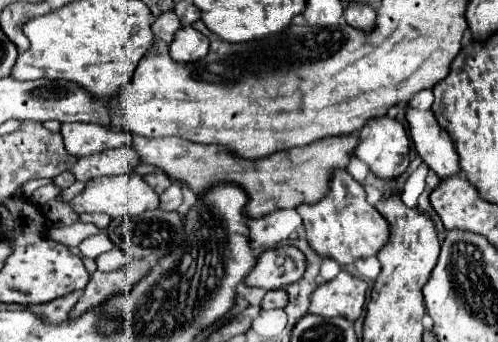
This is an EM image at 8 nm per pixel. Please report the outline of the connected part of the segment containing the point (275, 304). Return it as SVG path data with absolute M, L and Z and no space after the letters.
M274 289L274 291L268 291L264 297L262 297L262 303L260 307L264 311L268 309L278 309L278 307L286 307L288 305L288 297L286 297L286 291L284 289Z

